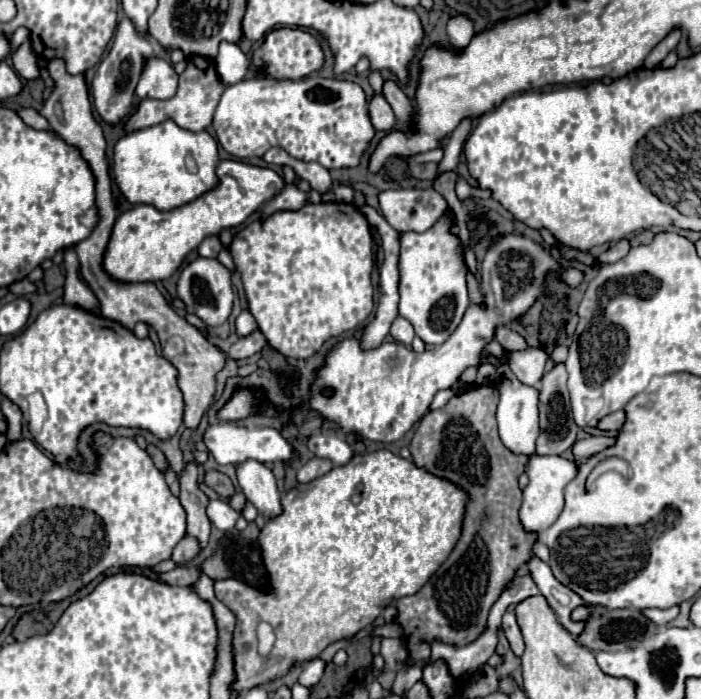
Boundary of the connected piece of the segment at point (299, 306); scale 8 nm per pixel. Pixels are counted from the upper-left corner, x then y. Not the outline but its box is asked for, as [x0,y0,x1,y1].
[229,202,373,358]

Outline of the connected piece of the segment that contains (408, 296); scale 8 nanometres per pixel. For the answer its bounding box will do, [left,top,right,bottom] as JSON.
[399,218,469,346]

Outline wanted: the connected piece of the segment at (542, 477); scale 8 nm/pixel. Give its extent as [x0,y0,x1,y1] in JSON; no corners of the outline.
[521,456,579,532]

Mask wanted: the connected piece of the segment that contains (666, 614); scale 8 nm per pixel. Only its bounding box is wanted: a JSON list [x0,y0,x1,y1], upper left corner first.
[643,606,679,626]

